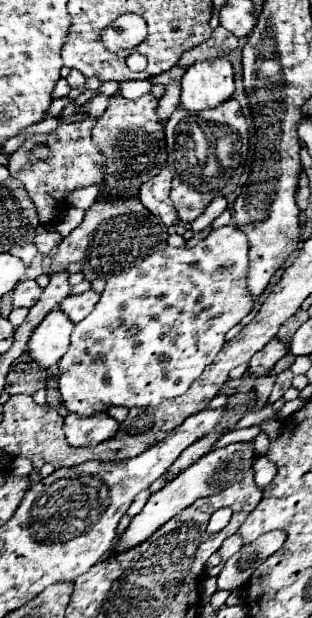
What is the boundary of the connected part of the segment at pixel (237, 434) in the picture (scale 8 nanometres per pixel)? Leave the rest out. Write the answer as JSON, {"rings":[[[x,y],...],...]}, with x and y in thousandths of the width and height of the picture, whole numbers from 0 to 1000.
{"rings":[[[804,689],[804,693],[760,693],[760,696],[740,696],[734,702],[721,702],[689,725],[708,725],[708,722],[728,722],[740,715],[772,715],[772,712],[817,712],[824,702],[837,702],[837,689]]]}

